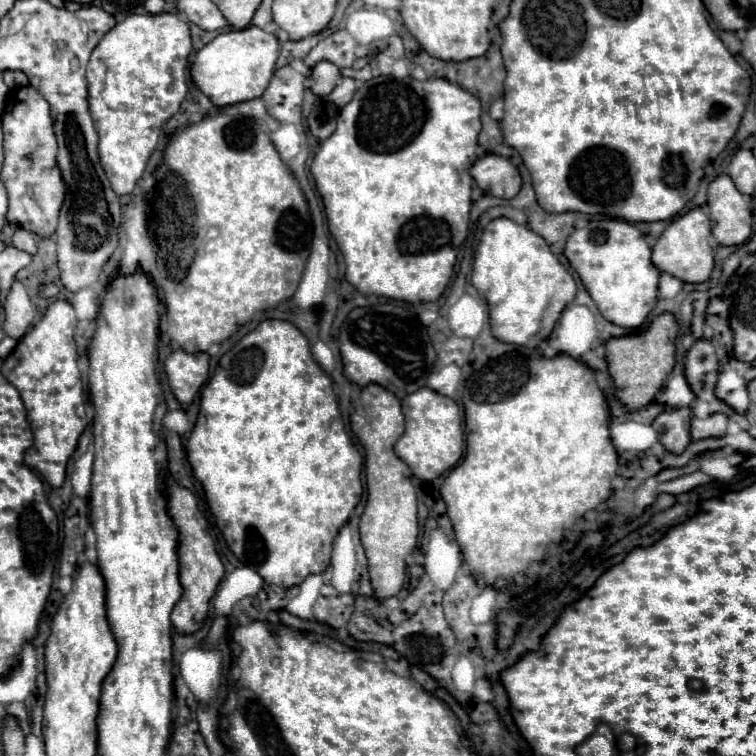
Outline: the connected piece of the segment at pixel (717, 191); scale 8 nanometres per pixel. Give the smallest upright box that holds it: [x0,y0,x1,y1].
[707,176,751,246]

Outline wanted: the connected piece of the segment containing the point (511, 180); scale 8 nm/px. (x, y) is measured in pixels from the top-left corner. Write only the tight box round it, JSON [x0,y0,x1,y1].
[469,154,523,198]

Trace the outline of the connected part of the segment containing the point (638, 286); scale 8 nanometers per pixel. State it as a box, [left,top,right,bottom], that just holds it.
[565,220,661,328]

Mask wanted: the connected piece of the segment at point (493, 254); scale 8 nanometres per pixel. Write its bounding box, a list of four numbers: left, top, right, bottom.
[471,218,577,348]

